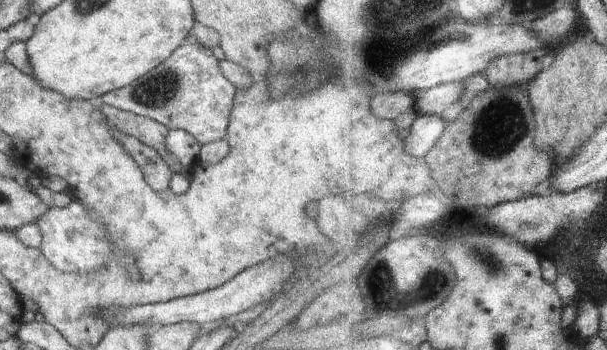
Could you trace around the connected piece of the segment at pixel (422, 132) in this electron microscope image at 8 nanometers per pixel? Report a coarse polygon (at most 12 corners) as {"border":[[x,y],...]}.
{"border":[[425,114],[407,138],[407,150],[426,157],[440,141],[449,123]]}

